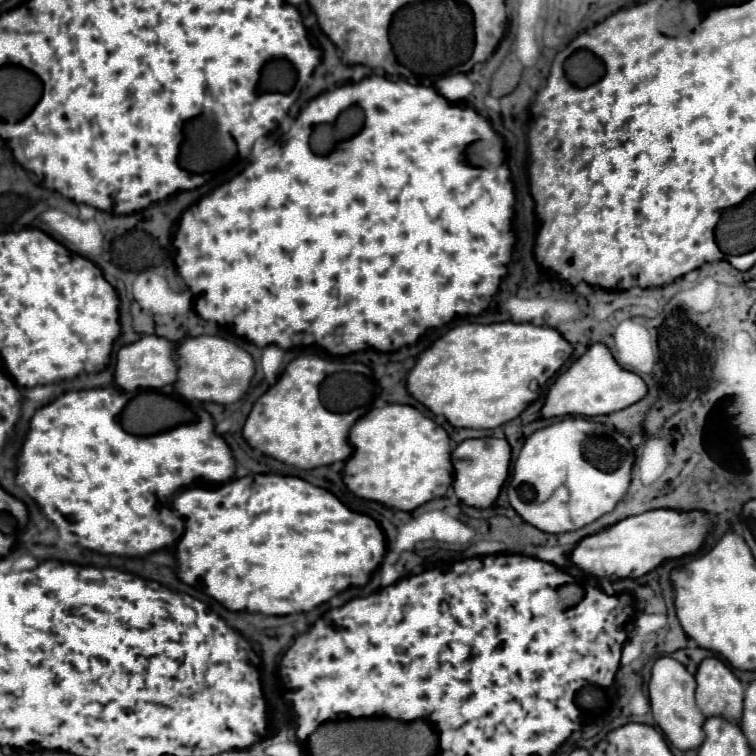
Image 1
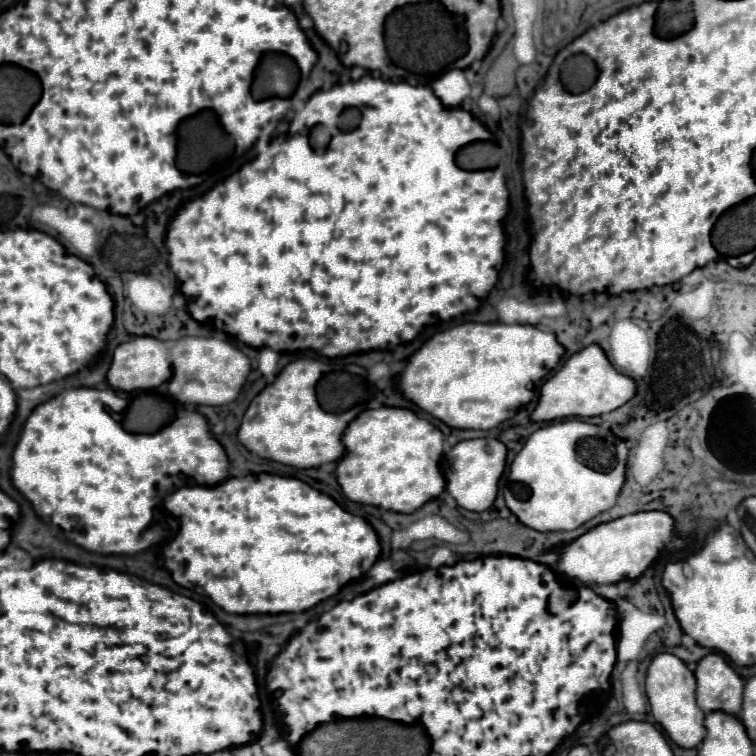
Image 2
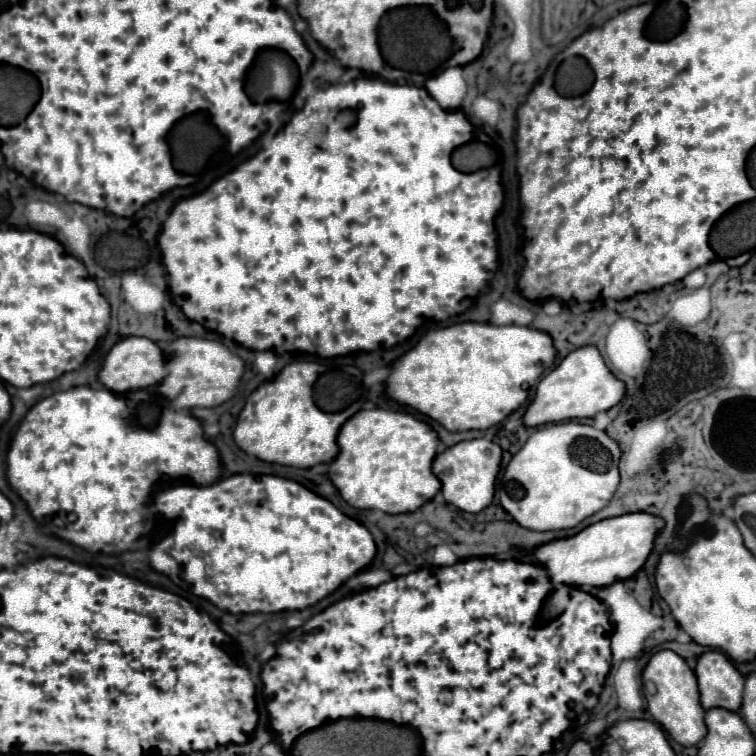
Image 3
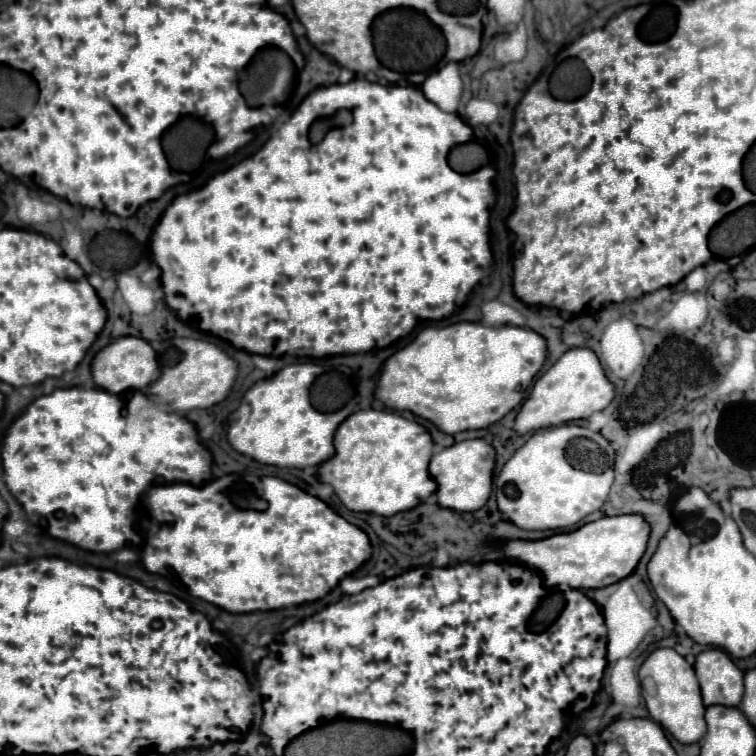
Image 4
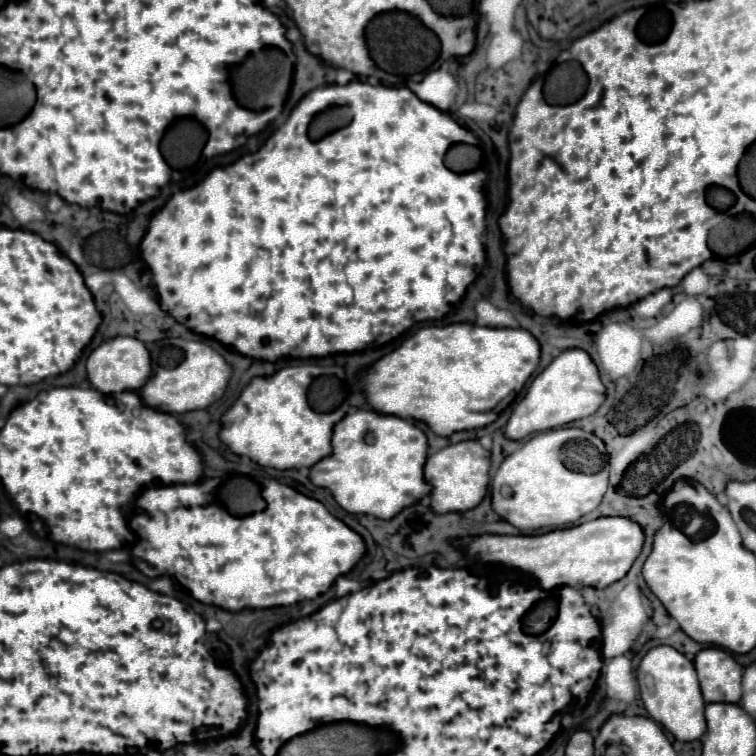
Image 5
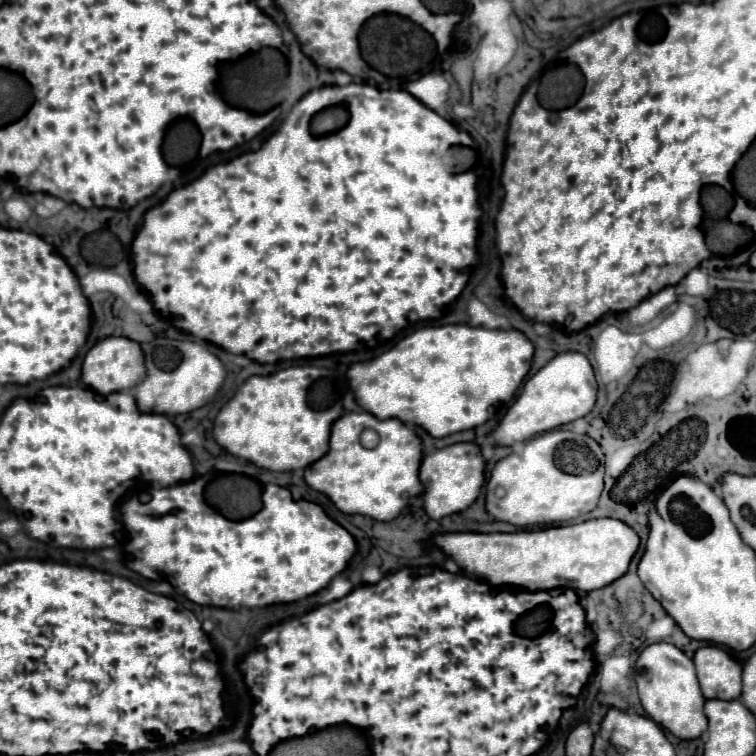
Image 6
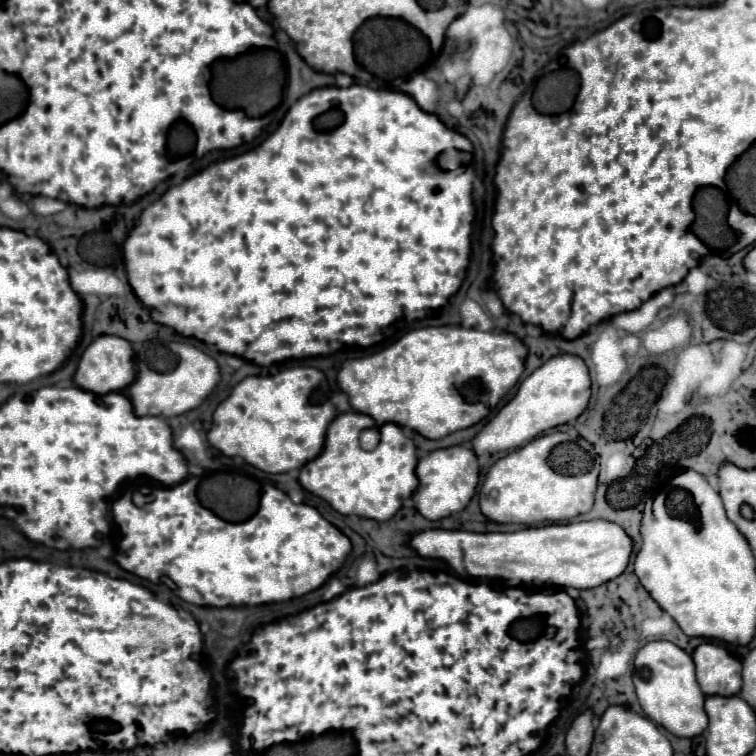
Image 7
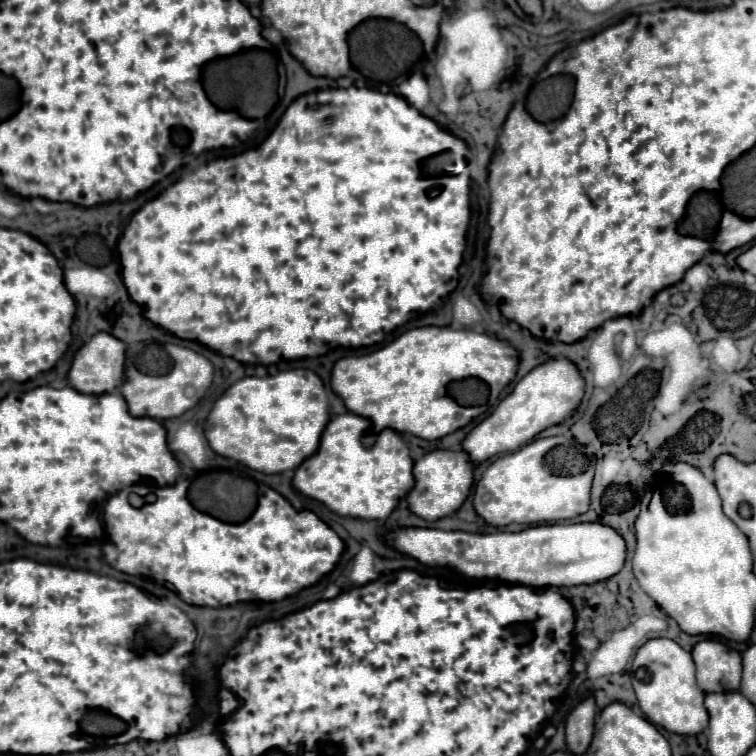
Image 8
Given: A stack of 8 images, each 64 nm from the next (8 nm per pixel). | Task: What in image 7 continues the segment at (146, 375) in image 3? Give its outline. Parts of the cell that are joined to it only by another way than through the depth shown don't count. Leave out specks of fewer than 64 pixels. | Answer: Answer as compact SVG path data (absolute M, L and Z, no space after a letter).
M100 336L96 338L82 354L74 382L88 390L88 392L96 392L96 394L108 394L108 392L122 392L126 390L134 378L136 378L136 368L134 368L134 350L132 344L124 338L118 336Z

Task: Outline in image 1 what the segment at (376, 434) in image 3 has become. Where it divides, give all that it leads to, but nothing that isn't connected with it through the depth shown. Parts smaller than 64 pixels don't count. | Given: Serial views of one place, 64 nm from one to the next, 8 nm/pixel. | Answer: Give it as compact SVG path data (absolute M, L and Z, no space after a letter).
M386 404L382 408L374 408L366 416L362 416L350 432L350 444L354 446L354 454L348 458L344 466L344 484L352 494L366 500L382 502L390 508L398 508L410 512L428 500L444 496L448 486L452 484L452 446L448 432L438 426L432 418L424 416L420 410L408 404Z

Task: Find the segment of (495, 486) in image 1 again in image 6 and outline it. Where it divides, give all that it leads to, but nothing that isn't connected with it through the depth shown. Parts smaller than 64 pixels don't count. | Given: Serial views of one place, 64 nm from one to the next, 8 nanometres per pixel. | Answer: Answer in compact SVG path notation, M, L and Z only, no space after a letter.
M460 442L436 450L434 454L424 456L420 466L420 480L424 484L424 510L430 518L438 520L448 514L466 510L478 498L484 484L486 460L480 452L480 446L474 442Z

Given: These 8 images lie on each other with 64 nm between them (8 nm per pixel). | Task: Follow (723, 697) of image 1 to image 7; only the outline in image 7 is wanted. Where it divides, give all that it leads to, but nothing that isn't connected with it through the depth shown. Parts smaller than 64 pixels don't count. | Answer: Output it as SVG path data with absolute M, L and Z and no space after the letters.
M706 642L688 656L694 662L694 676L700 684L700 692L706 696L734 696L740 692L742 664L722 646Z

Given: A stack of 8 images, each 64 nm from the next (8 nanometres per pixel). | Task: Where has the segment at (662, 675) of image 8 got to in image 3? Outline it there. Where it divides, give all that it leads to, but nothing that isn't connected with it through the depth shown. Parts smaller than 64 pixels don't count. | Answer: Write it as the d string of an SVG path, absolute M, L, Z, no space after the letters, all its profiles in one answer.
M672 650L656 652L644 668L644 696L648 702L648 710L656 724L660 724L678 744L696 746L704 736L704 708L700 708L700 694L696 688L696 676L688 668L688 664Z

